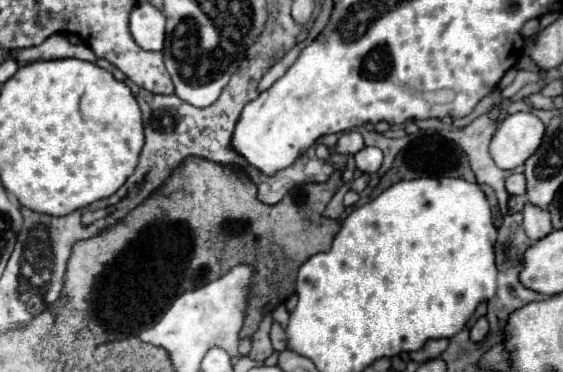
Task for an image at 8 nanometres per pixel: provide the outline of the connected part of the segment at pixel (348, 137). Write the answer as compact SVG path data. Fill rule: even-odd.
M347 131L343 133L343 137L337 143L337 151L343 155L355 155L357 151L361 151L365 147L363 143L363 135L357 131Z

